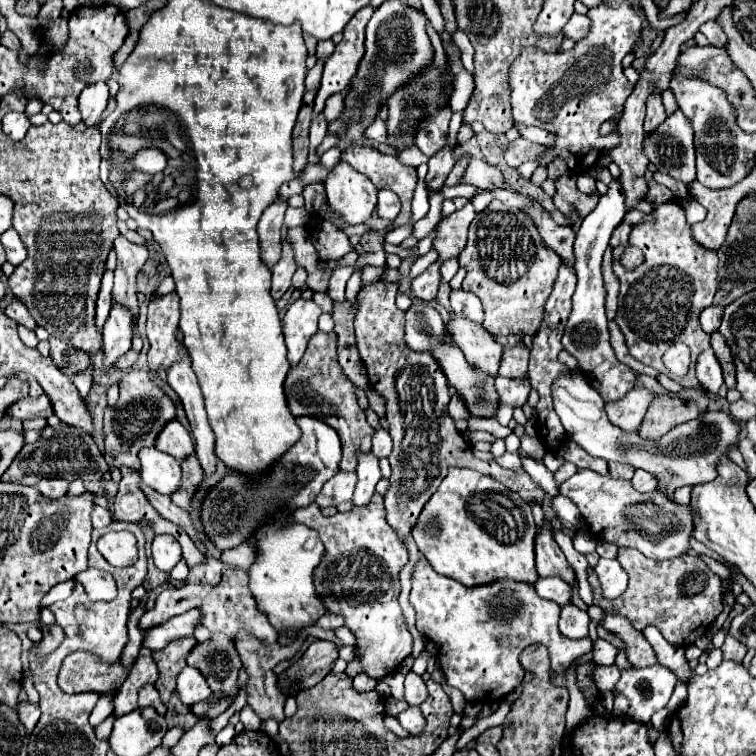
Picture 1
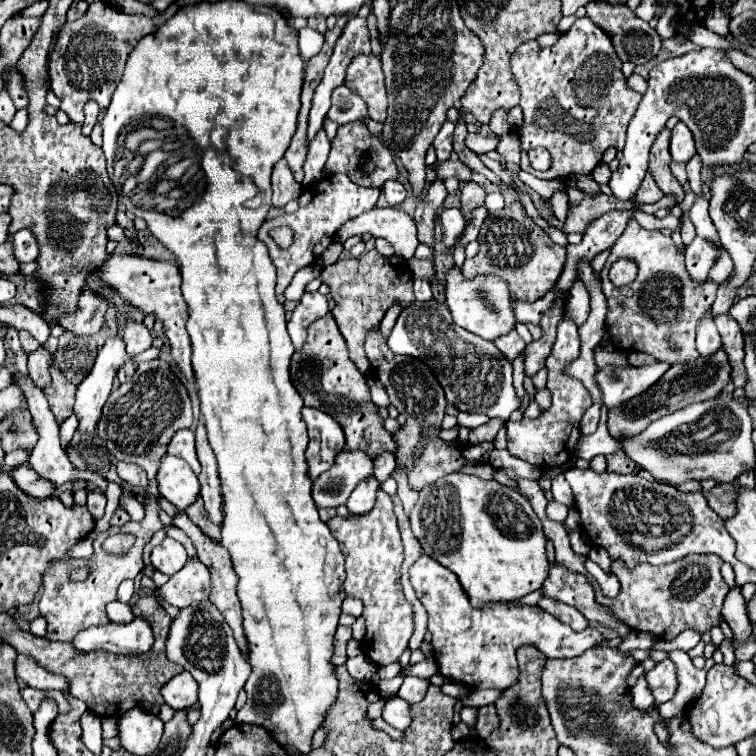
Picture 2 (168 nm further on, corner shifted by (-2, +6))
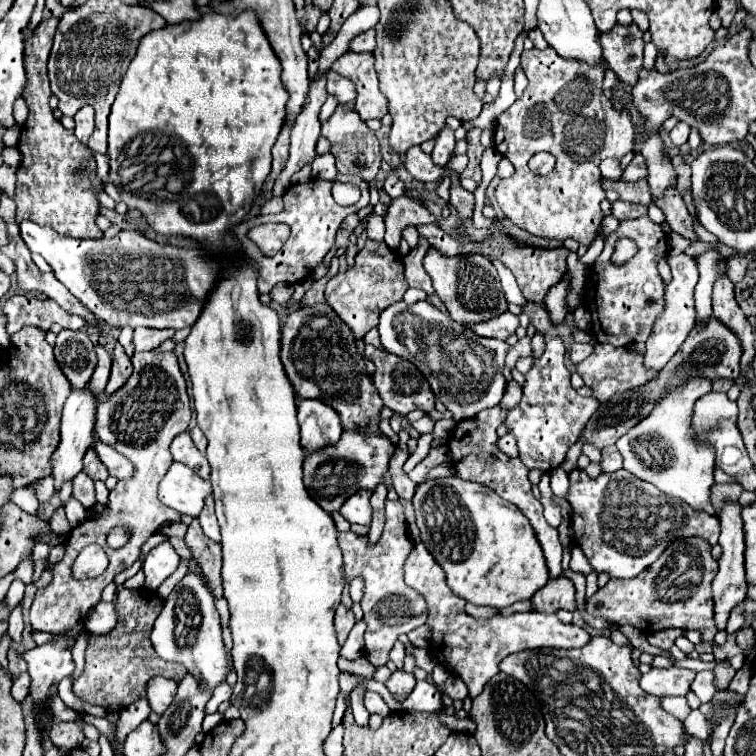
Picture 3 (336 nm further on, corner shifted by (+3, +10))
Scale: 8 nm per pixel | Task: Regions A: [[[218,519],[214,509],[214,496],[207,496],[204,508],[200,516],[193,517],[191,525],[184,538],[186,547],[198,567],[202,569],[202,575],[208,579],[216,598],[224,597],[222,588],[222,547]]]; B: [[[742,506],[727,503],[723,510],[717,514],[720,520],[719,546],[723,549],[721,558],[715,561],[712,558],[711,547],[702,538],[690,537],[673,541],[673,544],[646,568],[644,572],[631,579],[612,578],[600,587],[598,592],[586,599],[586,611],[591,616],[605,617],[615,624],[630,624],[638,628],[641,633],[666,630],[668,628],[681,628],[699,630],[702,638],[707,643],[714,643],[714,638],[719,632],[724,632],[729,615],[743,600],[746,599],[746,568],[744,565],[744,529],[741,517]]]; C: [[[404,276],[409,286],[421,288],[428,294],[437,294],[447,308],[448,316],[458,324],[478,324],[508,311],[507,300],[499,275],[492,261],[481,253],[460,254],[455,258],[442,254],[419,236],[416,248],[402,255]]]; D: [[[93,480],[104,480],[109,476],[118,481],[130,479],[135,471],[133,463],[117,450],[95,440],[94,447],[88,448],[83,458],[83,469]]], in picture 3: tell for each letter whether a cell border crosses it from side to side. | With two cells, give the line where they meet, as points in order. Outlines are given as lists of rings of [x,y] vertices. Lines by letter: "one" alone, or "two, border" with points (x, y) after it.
A: two, border (198, 517), (201, 530), (211, 539), (219, 541)
B: two, border (718, 561), (717, 570), (711, 582), (711, 597), (713, 619), (719, 631)
C: two, border (432, 247), (424, 255), (422, 263), (434, 292)
D: two, border (94, 447), (93, 449), (99, 460), (110, 475)

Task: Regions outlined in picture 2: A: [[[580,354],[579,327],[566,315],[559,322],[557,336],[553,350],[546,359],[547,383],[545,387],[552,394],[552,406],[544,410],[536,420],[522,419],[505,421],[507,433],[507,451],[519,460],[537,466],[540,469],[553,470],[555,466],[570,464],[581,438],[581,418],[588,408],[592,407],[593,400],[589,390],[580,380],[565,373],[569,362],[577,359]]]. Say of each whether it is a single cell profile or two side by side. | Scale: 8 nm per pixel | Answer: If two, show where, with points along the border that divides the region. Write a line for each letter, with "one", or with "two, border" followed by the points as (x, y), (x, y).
A: one

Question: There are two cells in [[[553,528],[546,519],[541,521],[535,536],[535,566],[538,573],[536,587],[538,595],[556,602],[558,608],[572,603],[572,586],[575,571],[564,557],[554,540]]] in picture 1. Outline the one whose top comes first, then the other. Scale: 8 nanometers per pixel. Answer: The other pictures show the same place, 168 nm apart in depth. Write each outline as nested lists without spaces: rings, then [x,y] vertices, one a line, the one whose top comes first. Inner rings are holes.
[[[546,519],[541,521],[535,536],[535,566],[538,577],[561,577],[570,585],[575,584],[575,571],[554,540],[553,528]]]
[[[539,577],[533,585],[536,587],[538,595],[556,602],[558,608],[573,604],[571,598],[573,594],[572,585],[561,577]]]

